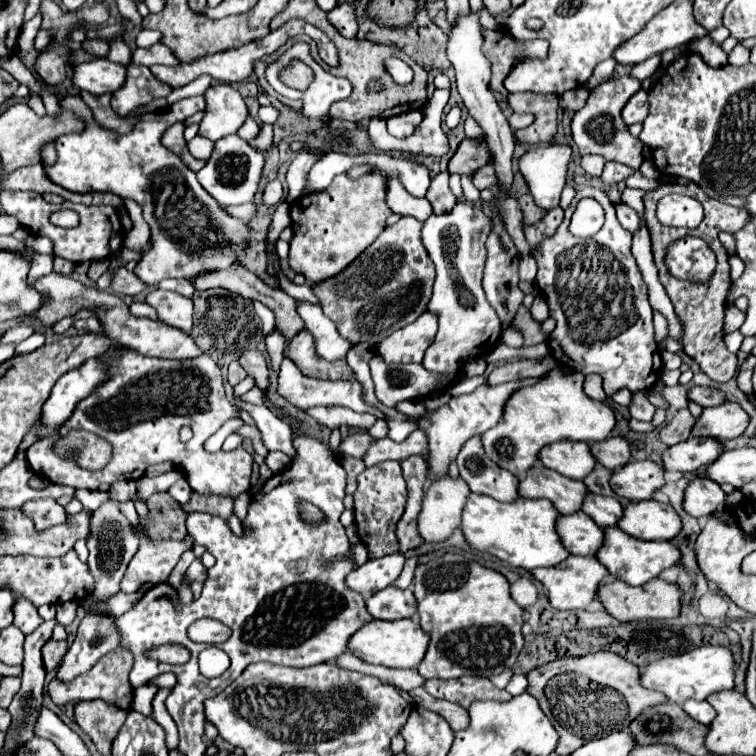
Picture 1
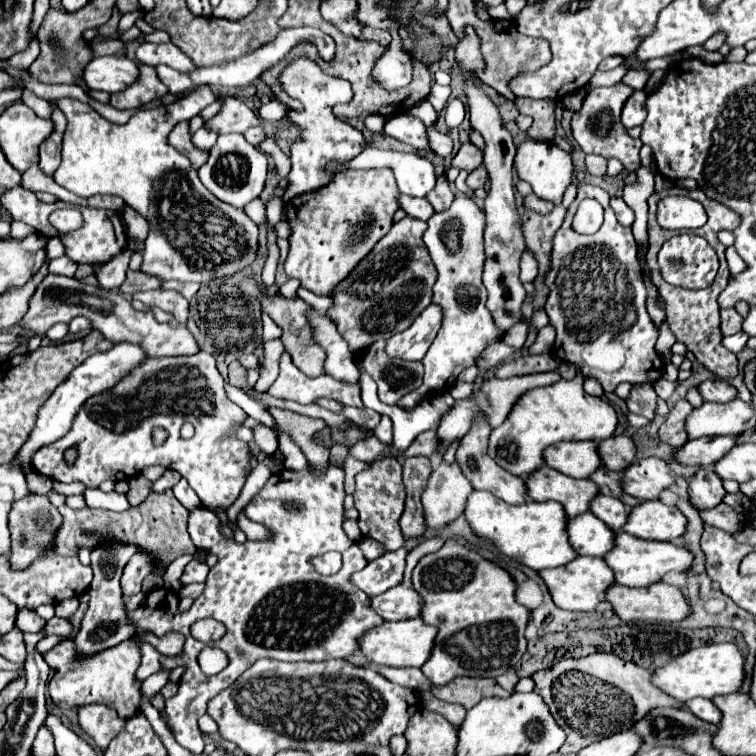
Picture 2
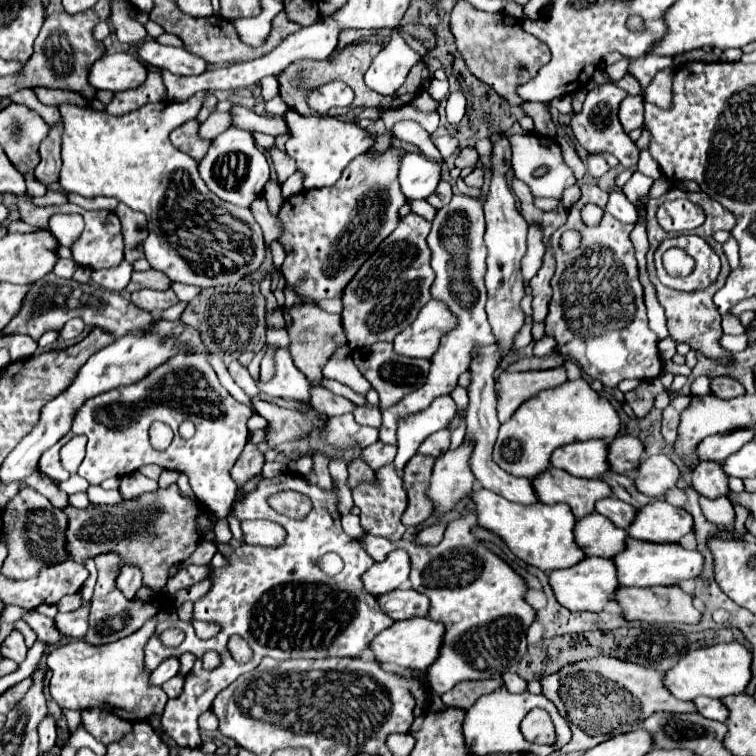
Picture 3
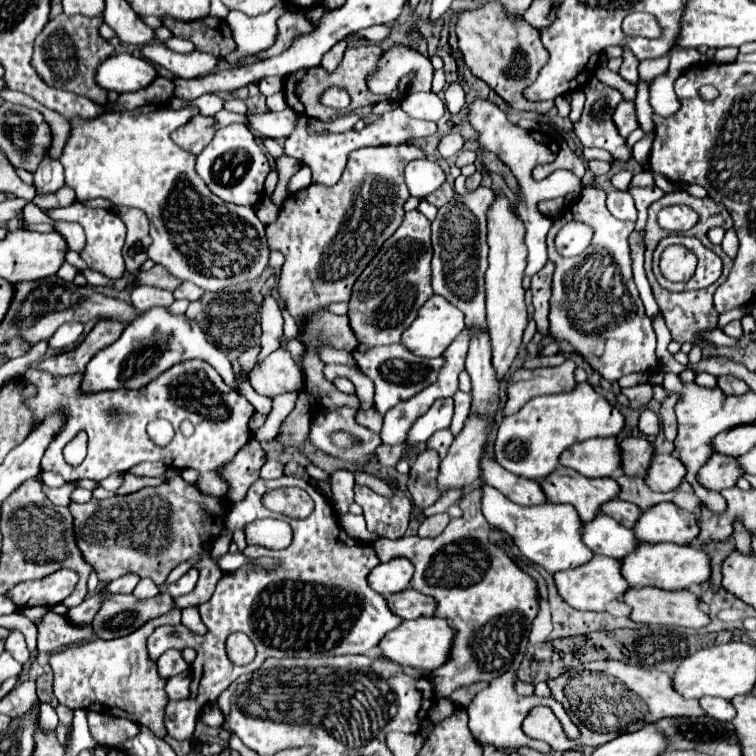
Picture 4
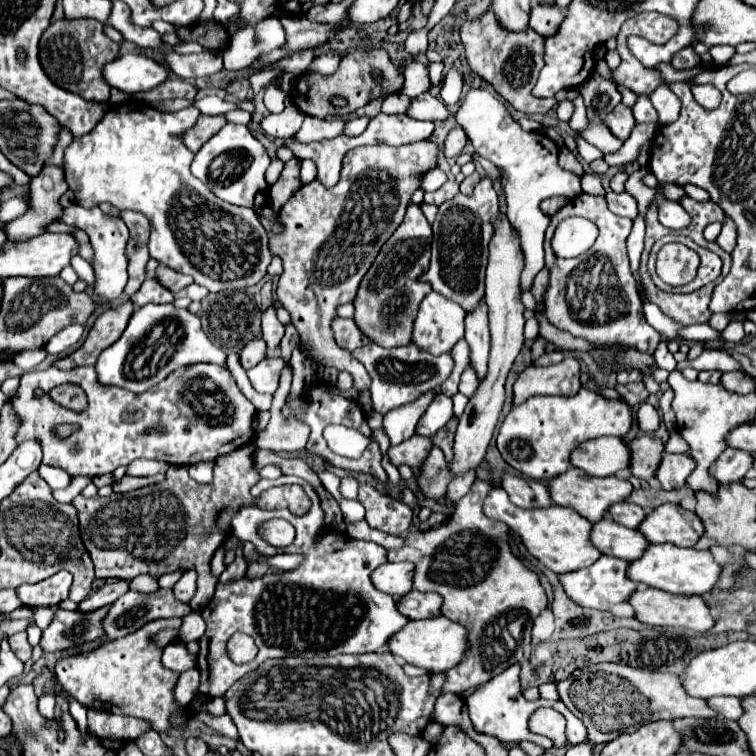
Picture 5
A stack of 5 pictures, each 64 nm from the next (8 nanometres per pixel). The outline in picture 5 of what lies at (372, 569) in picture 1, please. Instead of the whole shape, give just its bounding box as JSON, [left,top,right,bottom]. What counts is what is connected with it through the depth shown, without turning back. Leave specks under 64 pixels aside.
[370,562,414,596]

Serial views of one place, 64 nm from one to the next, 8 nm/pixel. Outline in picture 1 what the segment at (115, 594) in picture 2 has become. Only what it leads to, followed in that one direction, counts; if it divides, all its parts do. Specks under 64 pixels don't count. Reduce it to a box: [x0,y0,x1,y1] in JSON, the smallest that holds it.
[56,482,140,682]

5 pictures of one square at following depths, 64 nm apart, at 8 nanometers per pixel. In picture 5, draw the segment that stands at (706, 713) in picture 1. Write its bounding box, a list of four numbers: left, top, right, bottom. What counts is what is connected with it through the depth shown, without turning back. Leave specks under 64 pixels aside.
[706,696,742,720]

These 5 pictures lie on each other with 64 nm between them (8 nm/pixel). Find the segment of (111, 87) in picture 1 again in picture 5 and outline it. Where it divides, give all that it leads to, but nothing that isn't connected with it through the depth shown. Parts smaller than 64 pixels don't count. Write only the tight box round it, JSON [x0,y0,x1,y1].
[102,54,168,94]

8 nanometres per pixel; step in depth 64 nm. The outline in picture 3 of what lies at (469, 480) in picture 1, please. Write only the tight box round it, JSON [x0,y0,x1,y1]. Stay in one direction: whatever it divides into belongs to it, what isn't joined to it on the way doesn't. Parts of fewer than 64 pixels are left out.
[466,344,536,504]

